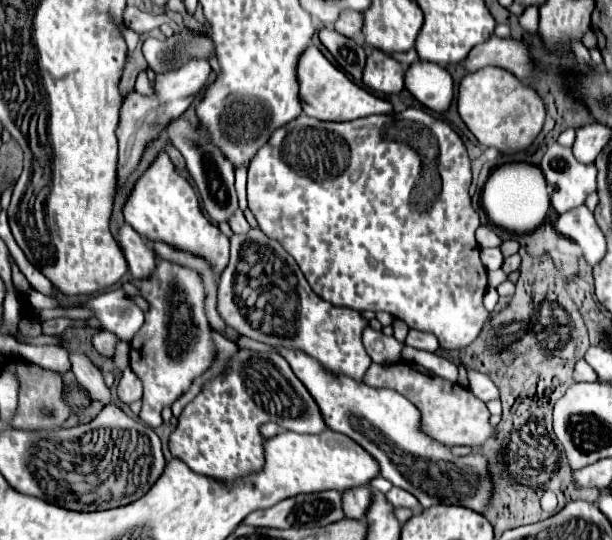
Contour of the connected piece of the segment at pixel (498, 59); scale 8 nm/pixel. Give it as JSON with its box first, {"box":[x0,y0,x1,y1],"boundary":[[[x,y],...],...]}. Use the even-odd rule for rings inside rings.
{"box":[463,35,533,81],"boundary":[[[495,35],[489,41],[475,45],[463,61],[467,71],[477,71],[487,65],[511,71],[521,81],[527,81],[533,73],[529,49],[515,39],[499,39]]]}

